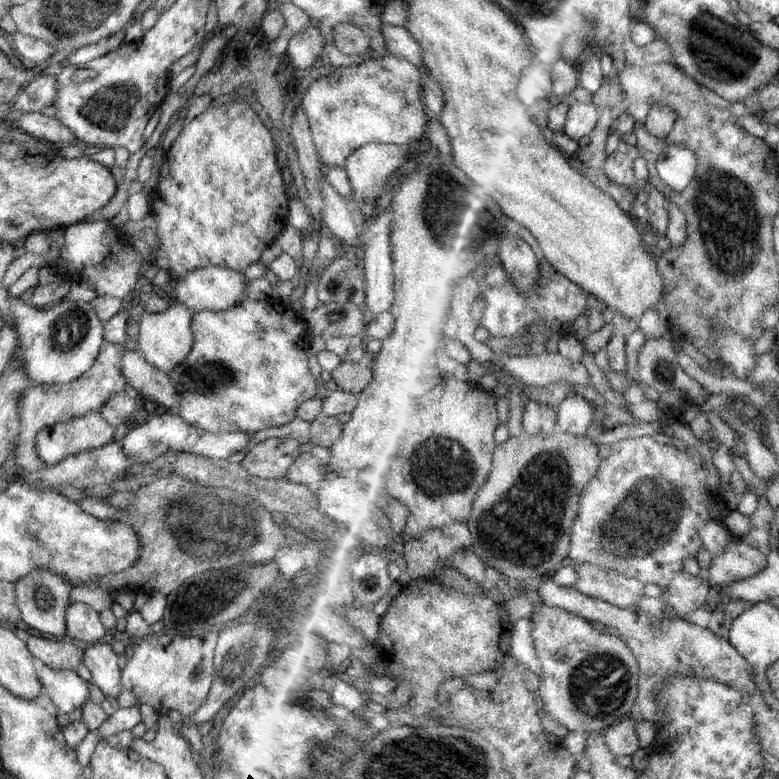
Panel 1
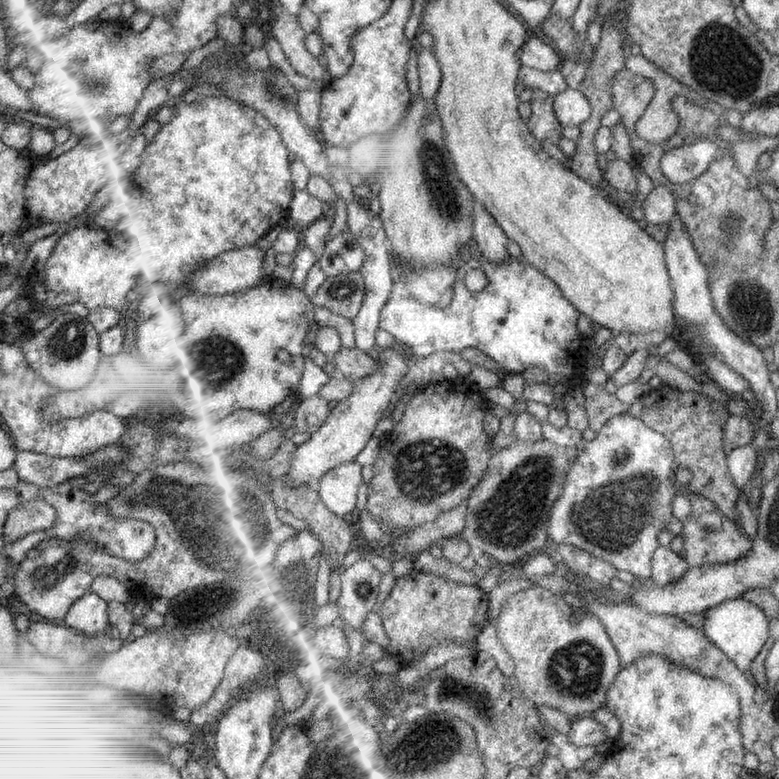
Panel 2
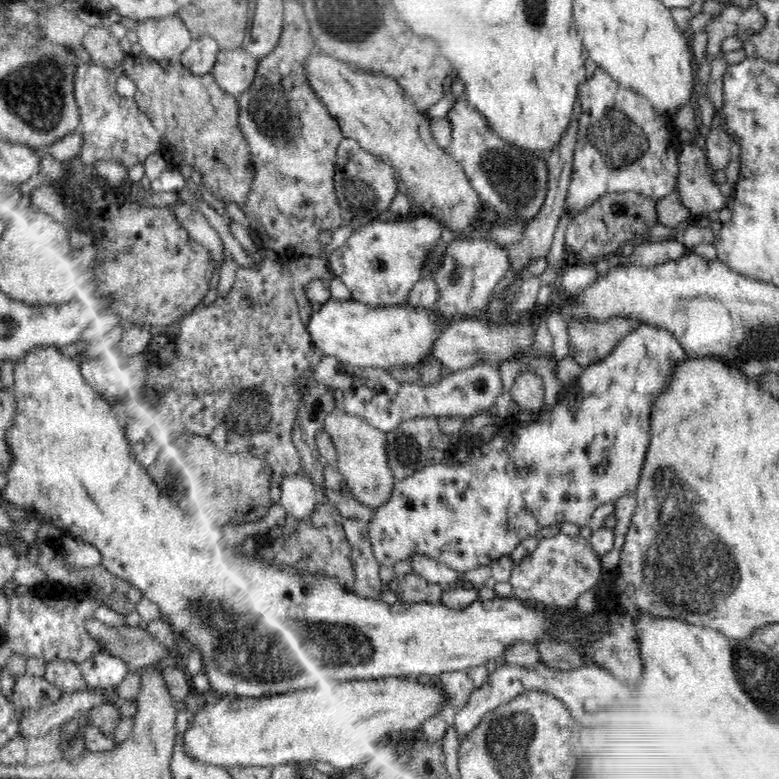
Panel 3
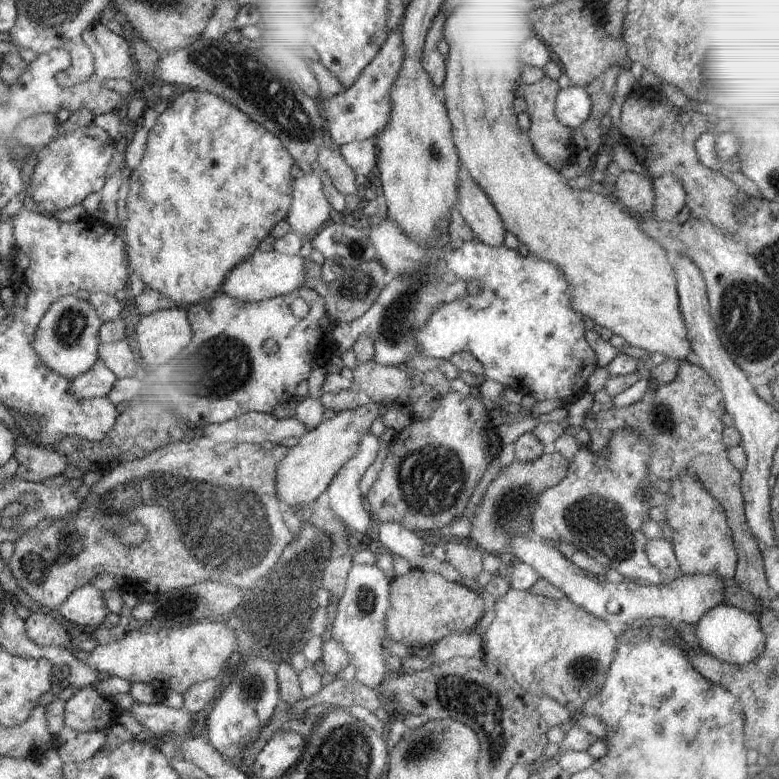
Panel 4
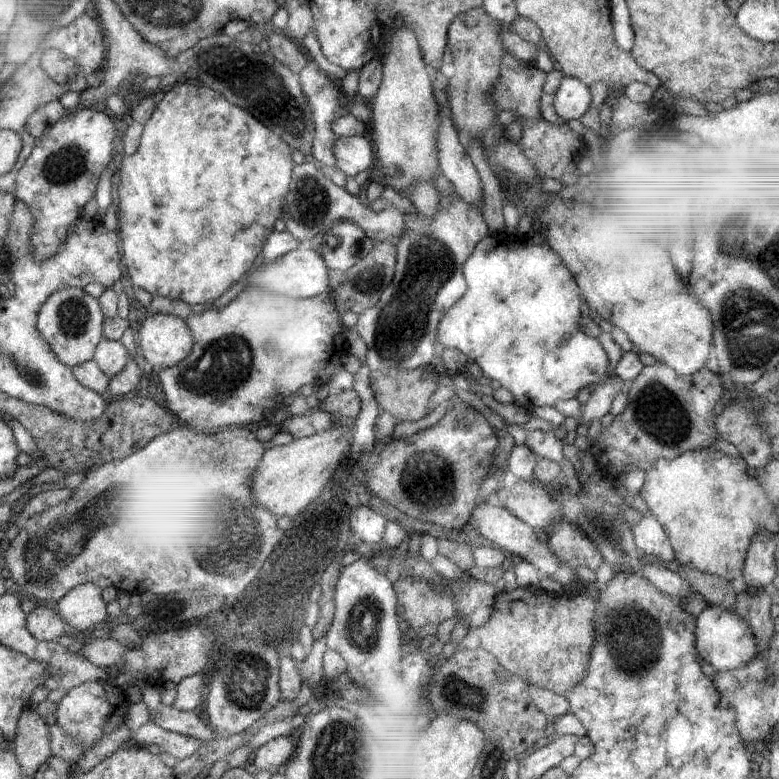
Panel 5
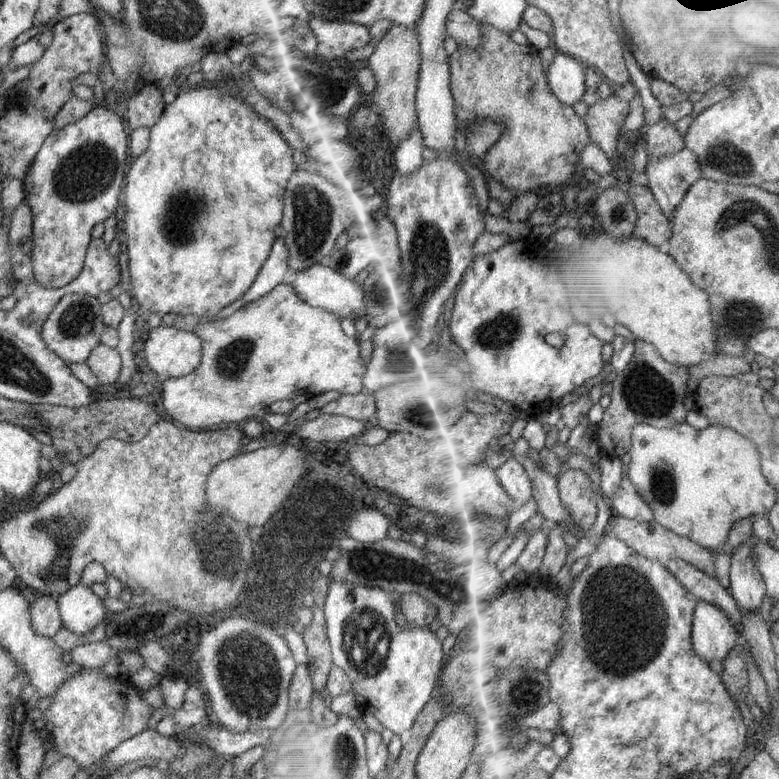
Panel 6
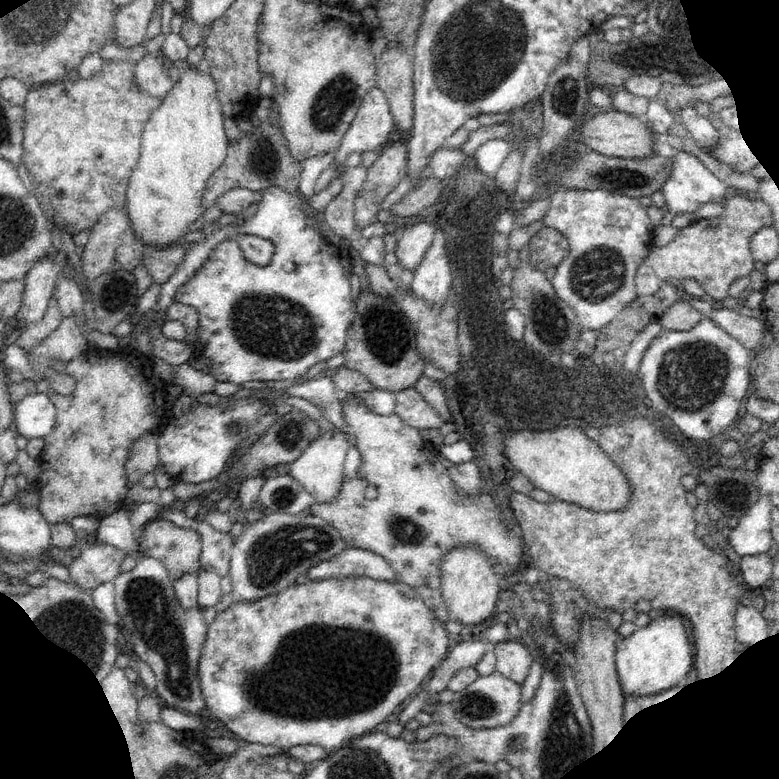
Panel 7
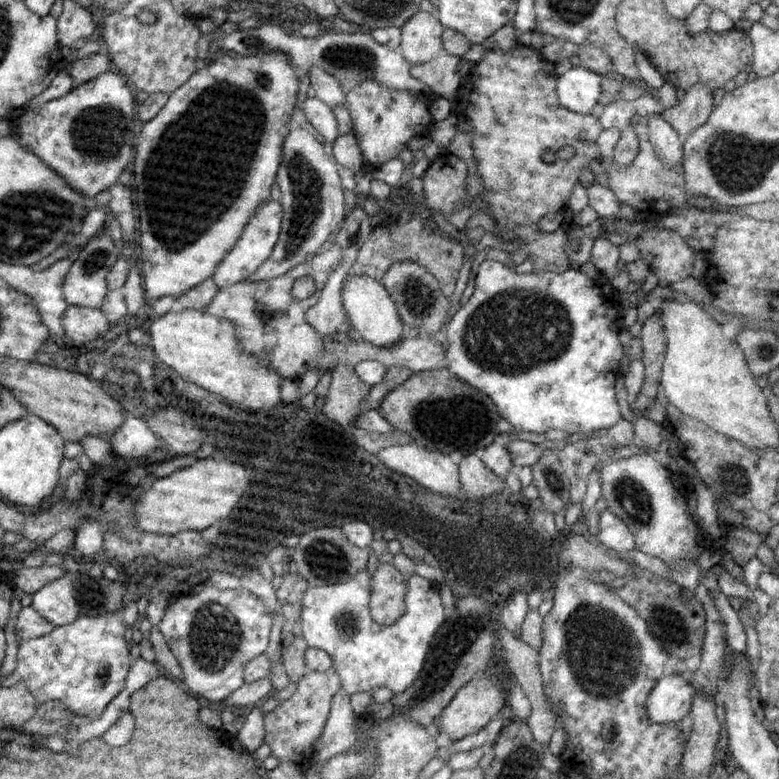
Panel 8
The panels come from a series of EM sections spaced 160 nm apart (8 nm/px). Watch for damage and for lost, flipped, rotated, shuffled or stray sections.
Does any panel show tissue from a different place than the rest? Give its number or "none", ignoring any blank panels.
3

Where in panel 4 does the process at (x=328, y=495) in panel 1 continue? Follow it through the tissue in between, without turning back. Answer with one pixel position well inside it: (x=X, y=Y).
(x=344, y=493)

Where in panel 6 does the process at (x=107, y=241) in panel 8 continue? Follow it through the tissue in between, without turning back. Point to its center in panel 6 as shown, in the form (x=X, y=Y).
(x=73, y=330)

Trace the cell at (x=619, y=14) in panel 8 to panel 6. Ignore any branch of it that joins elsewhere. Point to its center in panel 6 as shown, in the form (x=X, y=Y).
(x=681, y=35)

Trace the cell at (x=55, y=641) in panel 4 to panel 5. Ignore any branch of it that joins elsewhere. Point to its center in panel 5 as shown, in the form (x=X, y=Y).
(x=45, y=625)

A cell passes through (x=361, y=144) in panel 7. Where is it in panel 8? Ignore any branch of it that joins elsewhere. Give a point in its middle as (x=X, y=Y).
(x=613, y=533)

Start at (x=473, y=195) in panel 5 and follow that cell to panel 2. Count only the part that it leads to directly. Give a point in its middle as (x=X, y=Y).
(x=492, y=242)

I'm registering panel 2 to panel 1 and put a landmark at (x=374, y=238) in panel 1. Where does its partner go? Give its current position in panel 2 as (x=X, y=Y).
(x=371, y=225)

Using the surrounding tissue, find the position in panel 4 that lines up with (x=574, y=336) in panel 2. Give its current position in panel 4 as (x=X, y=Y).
(x=577, y=341)

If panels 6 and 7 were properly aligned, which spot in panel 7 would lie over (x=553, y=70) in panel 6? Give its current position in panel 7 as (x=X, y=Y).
(x=42, y=422)

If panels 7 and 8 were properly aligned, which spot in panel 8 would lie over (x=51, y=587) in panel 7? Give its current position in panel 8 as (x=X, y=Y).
(x=434, y=3)

